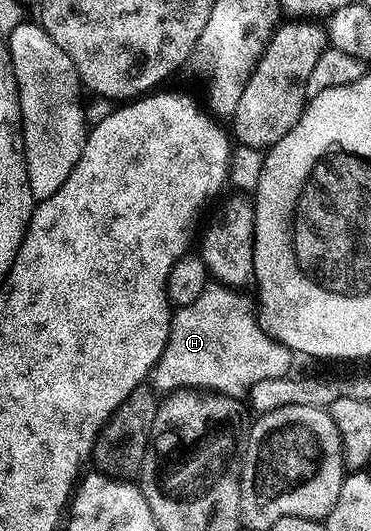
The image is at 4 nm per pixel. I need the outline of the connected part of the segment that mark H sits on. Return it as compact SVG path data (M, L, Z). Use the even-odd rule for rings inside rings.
M211 282L197 300L172 313L166 346L149 372L153 390L168 394L186 388L206 389L240 399L259 382L288 375L294 351L268 334L258 319L254 299L241 294Z

